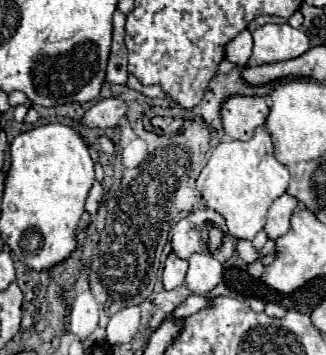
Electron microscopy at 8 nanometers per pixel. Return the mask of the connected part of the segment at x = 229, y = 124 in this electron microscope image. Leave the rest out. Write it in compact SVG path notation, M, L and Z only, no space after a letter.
M229 96L221 104L221 122L225 134L235 140L249 140L257 126L263 126L269 112L263 96Z

